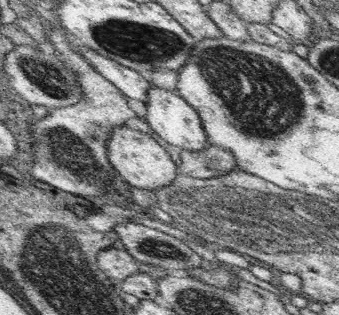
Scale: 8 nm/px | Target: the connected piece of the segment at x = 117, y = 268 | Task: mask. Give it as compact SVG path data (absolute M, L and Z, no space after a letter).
M110 247L101 250L96 260L98 268L115 283L139 272L136 259L126 250L116 250Z

